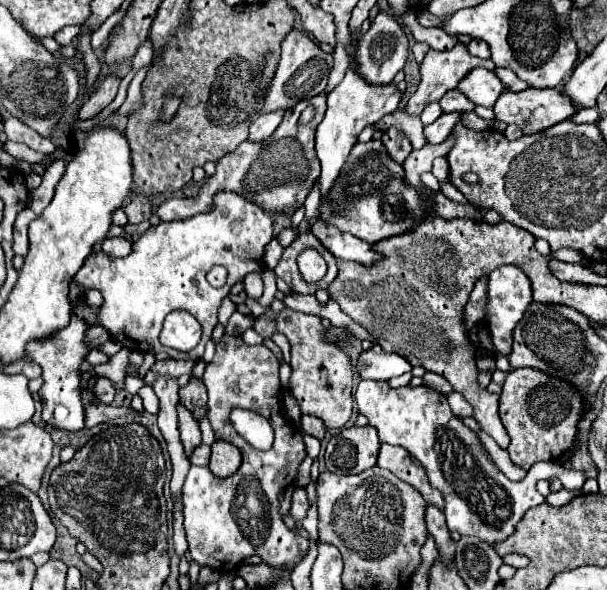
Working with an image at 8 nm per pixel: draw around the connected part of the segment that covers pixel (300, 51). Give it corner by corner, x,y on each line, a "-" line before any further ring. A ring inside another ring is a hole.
292,29
288,33
288,37
282,41
282,59
278,63
276,75
266,93
264,109
266,111
282,109
282,107
290,109
302,99
312,99
312,97
320,95
328,85
328,75
330,75
332,65
334,65
332,53
324,53
320,49
320,45
316,41
312,41
304,29

